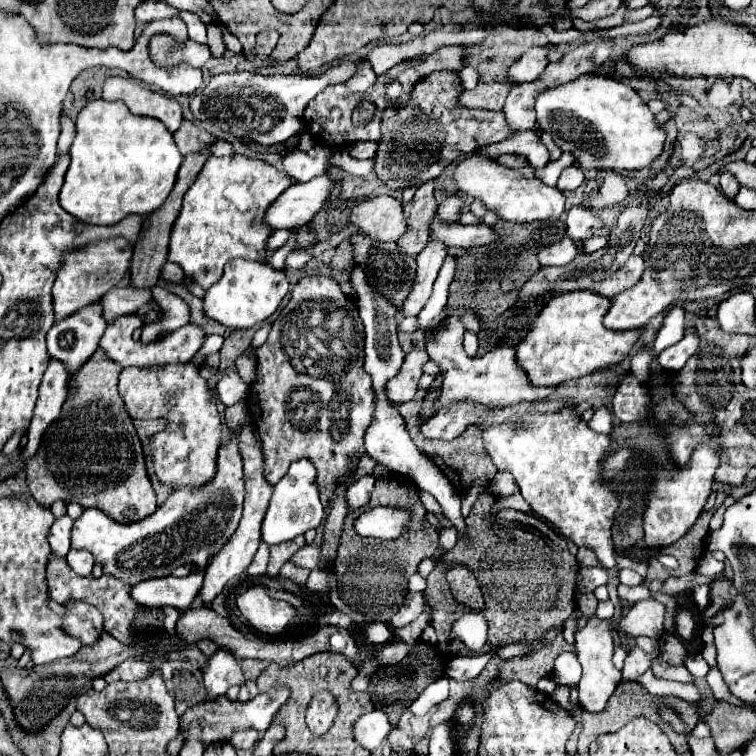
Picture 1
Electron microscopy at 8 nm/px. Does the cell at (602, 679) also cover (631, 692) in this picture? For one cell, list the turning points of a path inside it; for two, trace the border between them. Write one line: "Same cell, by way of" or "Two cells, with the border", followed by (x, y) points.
Two cells, with the border (617, 688), (622, 683), (622, 680)

